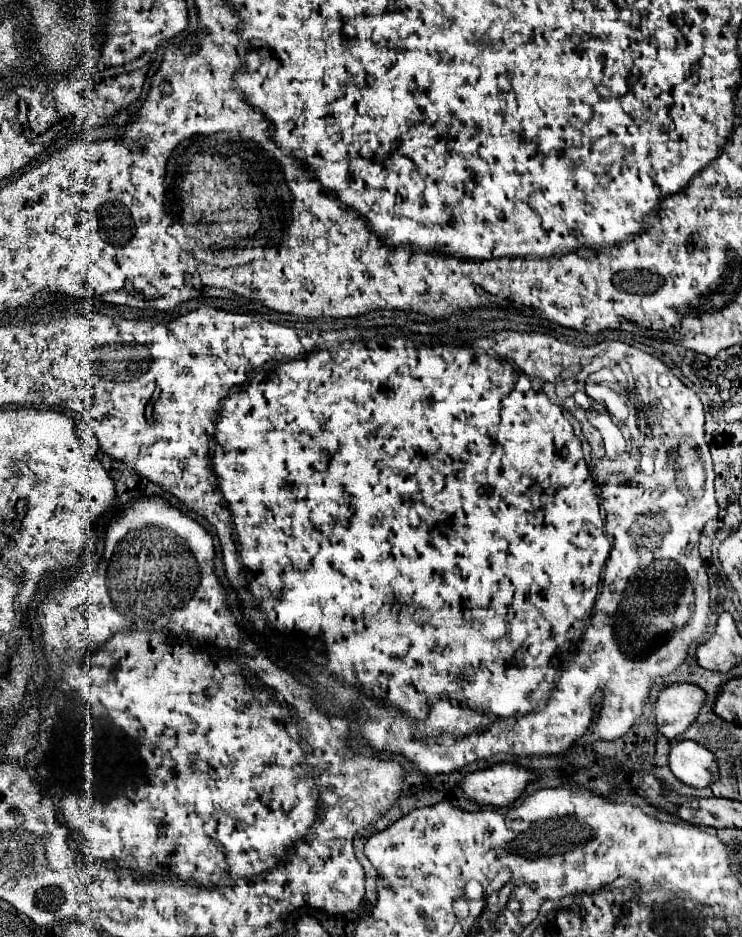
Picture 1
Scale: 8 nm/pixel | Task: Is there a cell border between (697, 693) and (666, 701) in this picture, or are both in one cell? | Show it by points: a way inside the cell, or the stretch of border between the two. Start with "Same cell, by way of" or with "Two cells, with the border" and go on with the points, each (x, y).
Same cell, by way of (681, 695)

